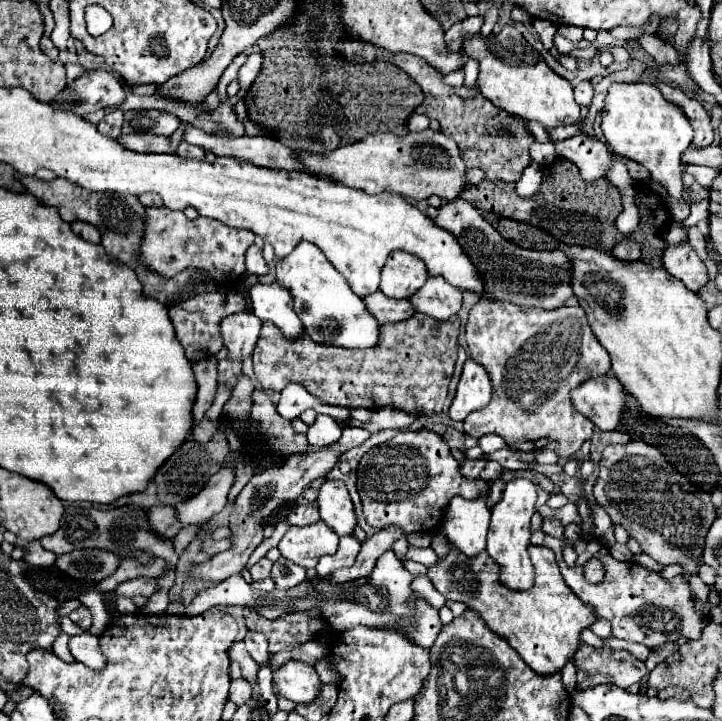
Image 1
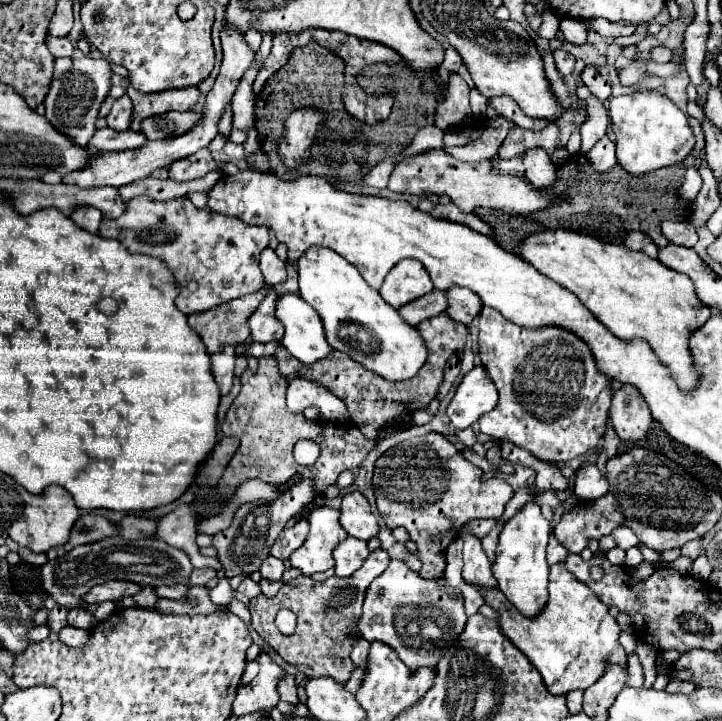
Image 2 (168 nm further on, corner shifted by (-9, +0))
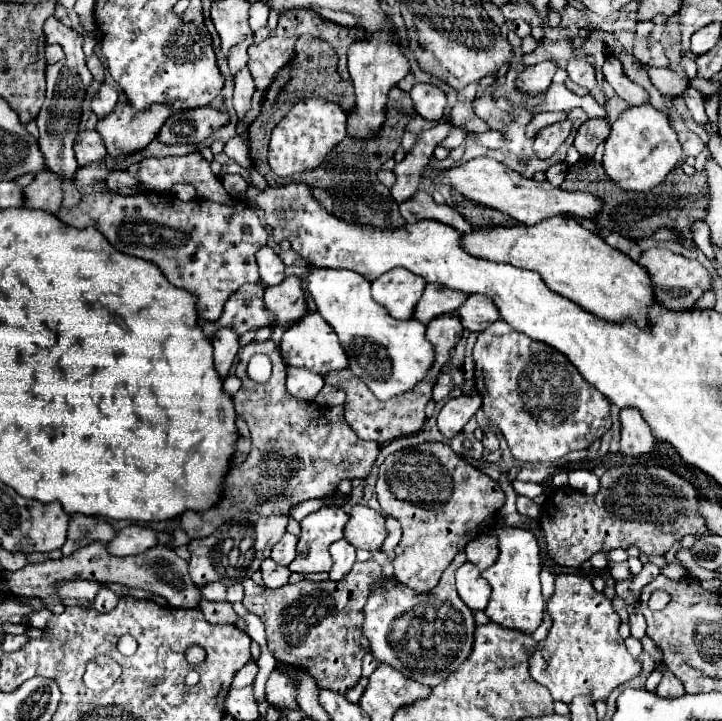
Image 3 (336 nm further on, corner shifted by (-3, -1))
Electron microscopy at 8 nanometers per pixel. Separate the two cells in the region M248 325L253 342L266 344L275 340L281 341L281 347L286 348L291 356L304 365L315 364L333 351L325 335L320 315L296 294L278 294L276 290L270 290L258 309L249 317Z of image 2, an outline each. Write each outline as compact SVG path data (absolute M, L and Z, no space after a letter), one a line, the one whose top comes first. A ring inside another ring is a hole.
M270 290L262 300L260 306L248 319L249 331L253 342L266 344L281 341L285 334L282 323L276 319L276 301L278 292Z
M279 294L276 301L276 319L284 325L285 334L281 340L281 347L297 358L304 365L315 364L332 353L333 348L328 343L325 328L320 315L301 296L296 294Z

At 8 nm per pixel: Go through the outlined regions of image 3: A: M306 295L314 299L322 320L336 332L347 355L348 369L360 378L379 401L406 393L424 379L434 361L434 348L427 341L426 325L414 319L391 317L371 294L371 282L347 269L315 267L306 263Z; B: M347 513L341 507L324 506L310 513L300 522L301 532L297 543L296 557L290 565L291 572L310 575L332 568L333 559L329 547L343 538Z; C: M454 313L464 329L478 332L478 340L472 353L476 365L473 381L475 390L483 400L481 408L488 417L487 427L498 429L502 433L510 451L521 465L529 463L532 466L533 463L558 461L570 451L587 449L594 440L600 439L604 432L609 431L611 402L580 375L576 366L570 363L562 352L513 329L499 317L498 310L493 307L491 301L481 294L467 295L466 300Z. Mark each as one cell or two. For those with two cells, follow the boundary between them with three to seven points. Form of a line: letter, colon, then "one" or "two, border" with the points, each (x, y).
A: one
B: one
C: two, border (501, 318), (492, 321), (478, 332)

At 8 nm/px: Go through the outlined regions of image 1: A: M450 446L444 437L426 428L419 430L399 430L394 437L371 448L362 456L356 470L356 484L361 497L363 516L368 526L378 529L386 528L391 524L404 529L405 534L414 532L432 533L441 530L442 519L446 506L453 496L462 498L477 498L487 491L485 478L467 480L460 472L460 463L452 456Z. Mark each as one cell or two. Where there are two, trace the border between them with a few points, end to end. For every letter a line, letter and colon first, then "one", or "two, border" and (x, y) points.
A: one

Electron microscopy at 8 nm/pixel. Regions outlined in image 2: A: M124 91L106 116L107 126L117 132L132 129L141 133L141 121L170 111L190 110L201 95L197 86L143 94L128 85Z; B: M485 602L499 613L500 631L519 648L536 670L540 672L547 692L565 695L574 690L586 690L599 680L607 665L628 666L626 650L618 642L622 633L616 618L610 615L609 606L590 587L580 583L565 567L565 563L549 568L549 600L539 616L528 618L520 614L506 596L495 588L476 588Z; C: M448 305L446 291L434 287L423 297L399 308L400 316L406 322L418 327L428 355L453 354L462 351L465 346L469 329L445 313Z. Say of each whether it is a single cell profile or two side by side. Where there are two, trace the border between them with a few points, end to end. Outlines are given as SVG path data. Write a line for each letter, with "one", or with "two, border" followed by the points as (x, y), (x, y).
A: two, border (124, 93), (129, 98), (132, 106), (130, 128)
B: one
C: two, border (444, 313), (438, 313), (424, 319), (417, 326)

